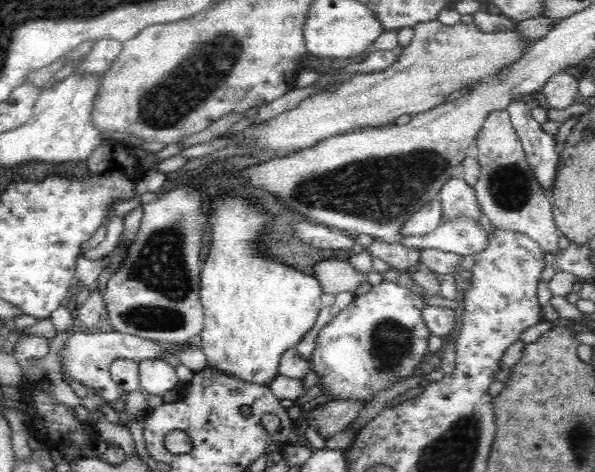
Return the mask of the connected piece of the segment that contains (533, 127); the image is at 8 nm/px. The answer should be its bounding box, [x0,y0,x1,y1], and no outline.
[508,96,562,188]

